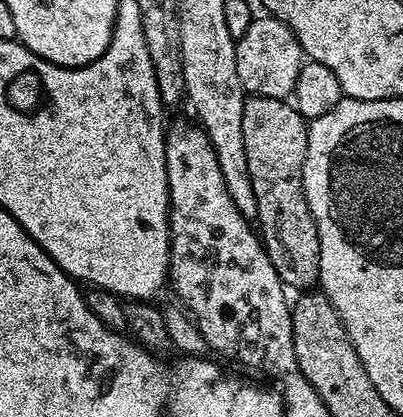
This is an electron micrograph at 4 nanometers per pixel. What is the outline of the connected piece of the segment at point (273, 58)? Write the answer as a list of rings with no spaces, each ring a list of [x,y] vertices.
[[[253,17],[250,28],[246,28],[246,36],[236,42],[238,76],[249,95],[287,99],[295,91],[298,72],[304,67],[306,55],[291,28],[277,18],[263,17]]]

